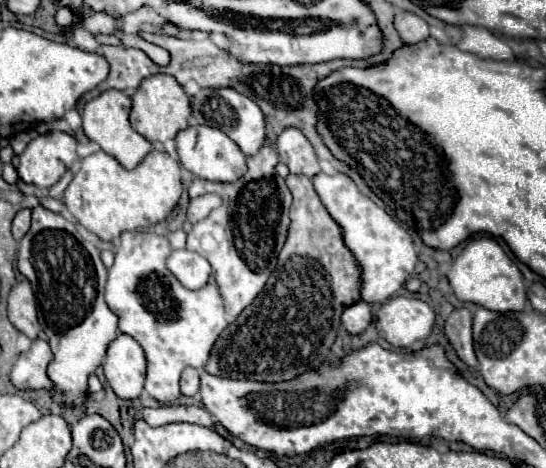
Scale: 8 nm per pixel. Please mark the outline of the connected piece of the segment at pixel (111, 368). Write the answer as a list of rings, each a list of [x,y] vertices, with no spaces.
[[[125,333],[117,335],[117,339],[107,349],[103,369],[117,397],[121,399],[141,397],[147,375],[147,359],[141,345],[133,337]]]

